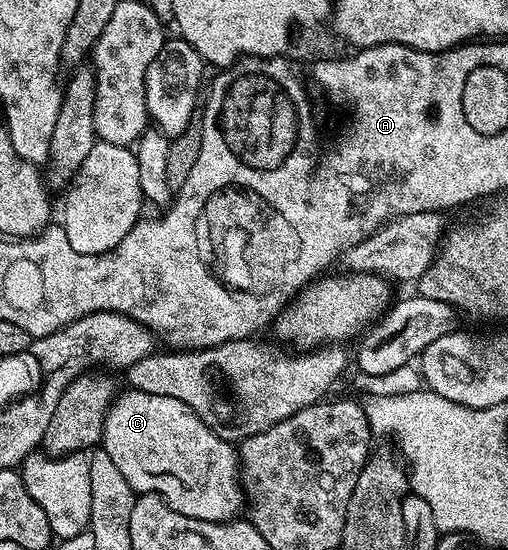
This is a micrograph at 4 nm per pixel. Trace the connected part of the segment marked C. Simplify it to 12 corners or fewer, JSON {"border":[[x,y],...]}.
{"border":[[130,388],[100,444],[179,515],[242,512],[238,450],[179,399]]}

